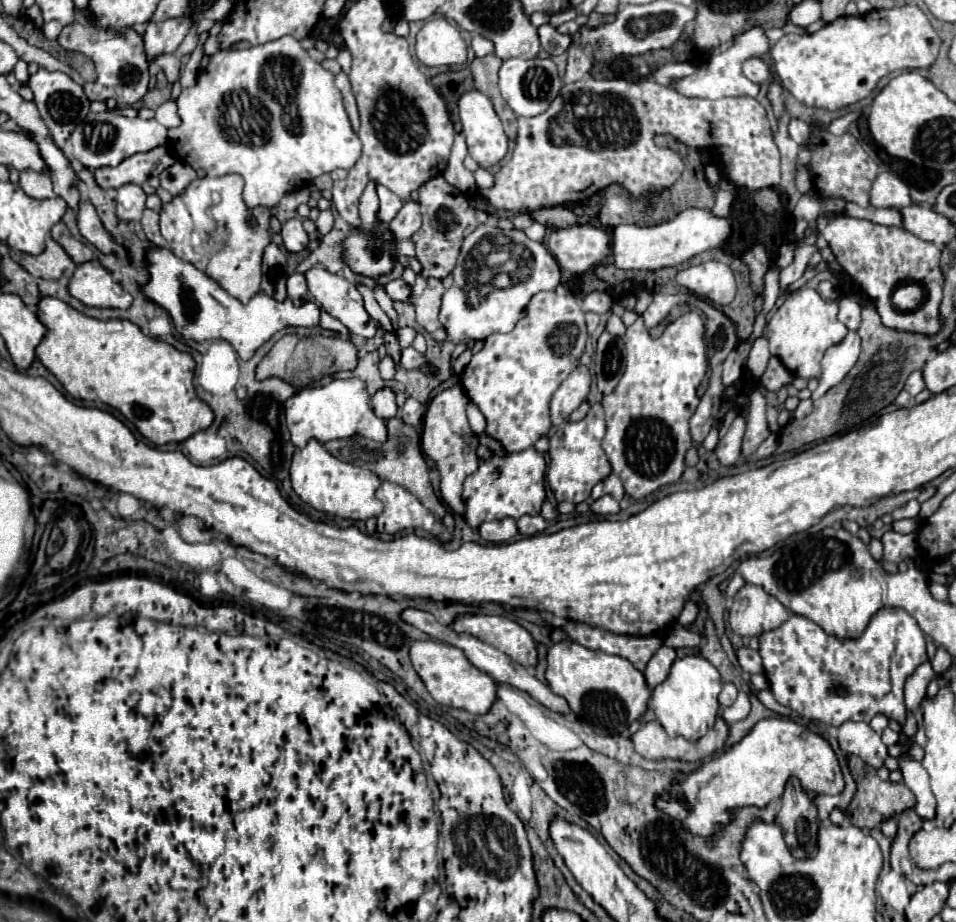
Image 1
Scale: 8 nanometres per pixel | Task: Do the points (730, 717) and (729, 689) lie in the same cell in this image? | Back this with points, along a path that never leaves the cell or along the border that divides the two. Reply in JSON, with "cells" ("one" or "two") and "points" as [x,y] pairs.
{"cells":"two","points":[[720,710],[726,709],[728,708],[728,706],[731,706],[736,701],[739,691]]}

